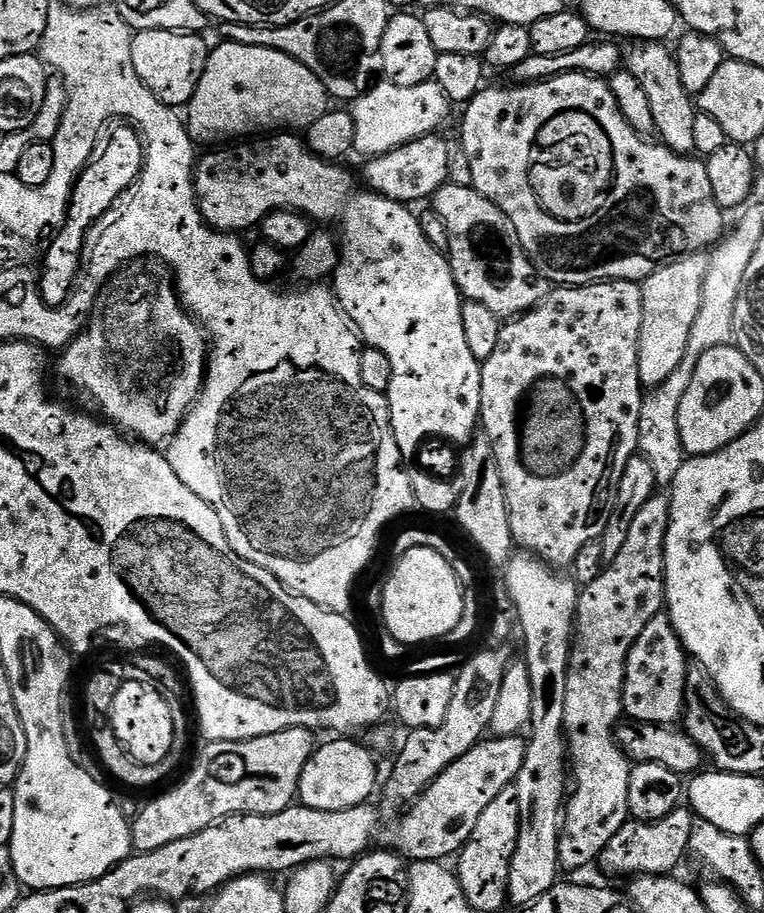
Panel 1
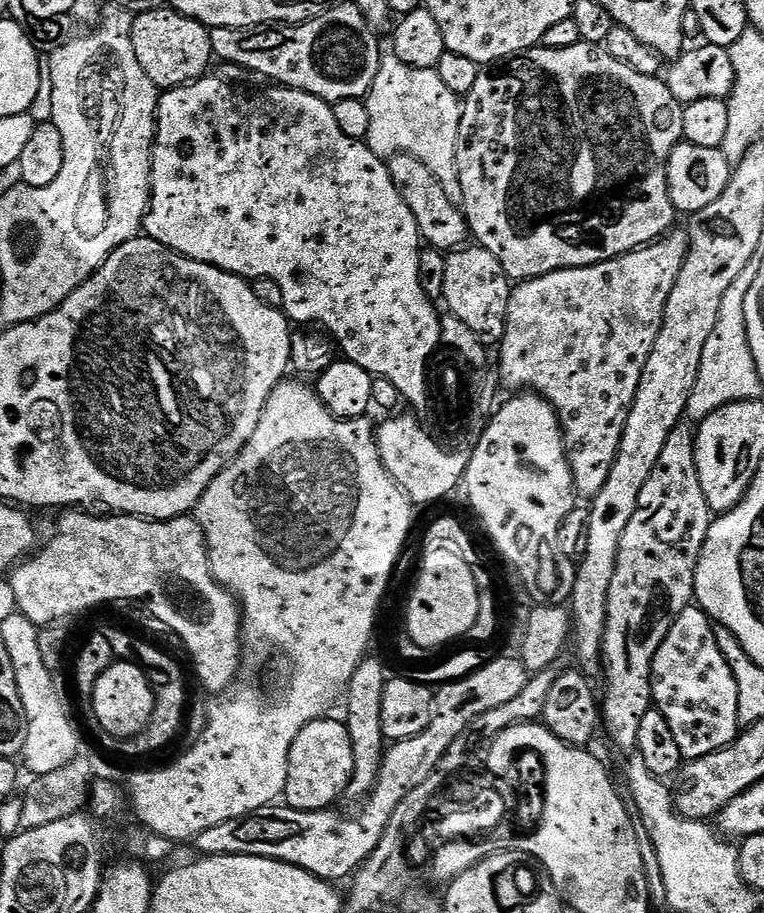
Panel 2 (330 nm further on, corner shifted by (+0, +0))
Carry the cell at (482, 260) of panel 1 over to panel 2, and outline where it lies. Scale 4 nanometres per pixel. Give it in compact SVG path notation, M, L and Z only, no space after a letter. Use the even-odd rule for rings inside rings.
M394 156L387 161L388 173L394 186L402 194L406 206L414 214L420 227L420 234L425 245L441 250L455 250L467 245L470 240L468 220L457 205L451 204L446 198L446 190L442 190L442 182L418 162L413 156Z

